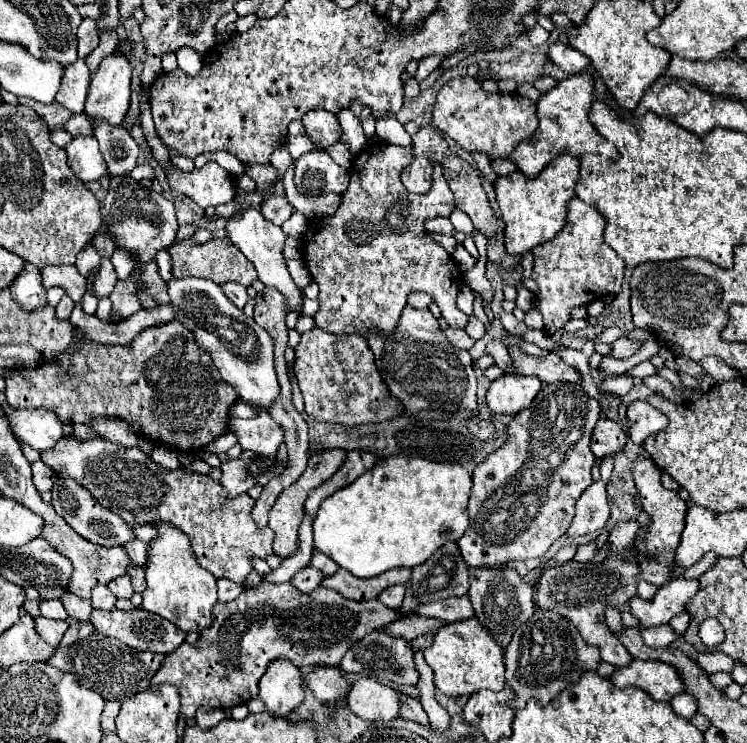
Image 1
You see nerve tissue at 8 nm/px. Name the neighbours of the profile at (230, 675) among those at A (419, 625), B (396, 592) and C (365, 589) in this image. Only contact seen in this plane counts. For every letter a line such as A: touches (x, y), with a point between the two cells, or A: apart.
A: touches (391, 622)
B: touches (386, 605)
C: touches (344, 595)

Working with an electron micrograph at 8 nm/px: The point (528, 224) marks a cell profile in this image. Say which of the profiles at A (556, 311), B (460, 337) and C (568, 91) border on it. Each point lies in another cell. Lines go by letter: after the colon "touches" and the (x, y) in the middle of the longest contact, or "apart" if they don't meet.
A: touches (561, 228)
B: apart
C: touches (547, 165)

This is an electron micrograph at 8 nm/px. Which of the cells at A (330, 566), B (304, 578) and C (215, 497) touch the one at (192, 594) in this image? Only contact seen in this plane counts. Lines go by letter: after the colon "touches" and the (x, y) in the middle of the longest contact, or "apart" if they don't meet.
A: apart
B: apart
C: touches (190, 545)

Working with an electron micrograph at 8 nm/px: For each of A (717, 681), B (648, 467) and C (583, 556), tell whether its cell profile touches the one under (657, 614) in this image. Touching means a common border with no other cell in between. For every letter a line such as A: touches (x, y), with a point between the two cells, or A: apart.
A: apart
B: touches (666, 583)
C: apart

